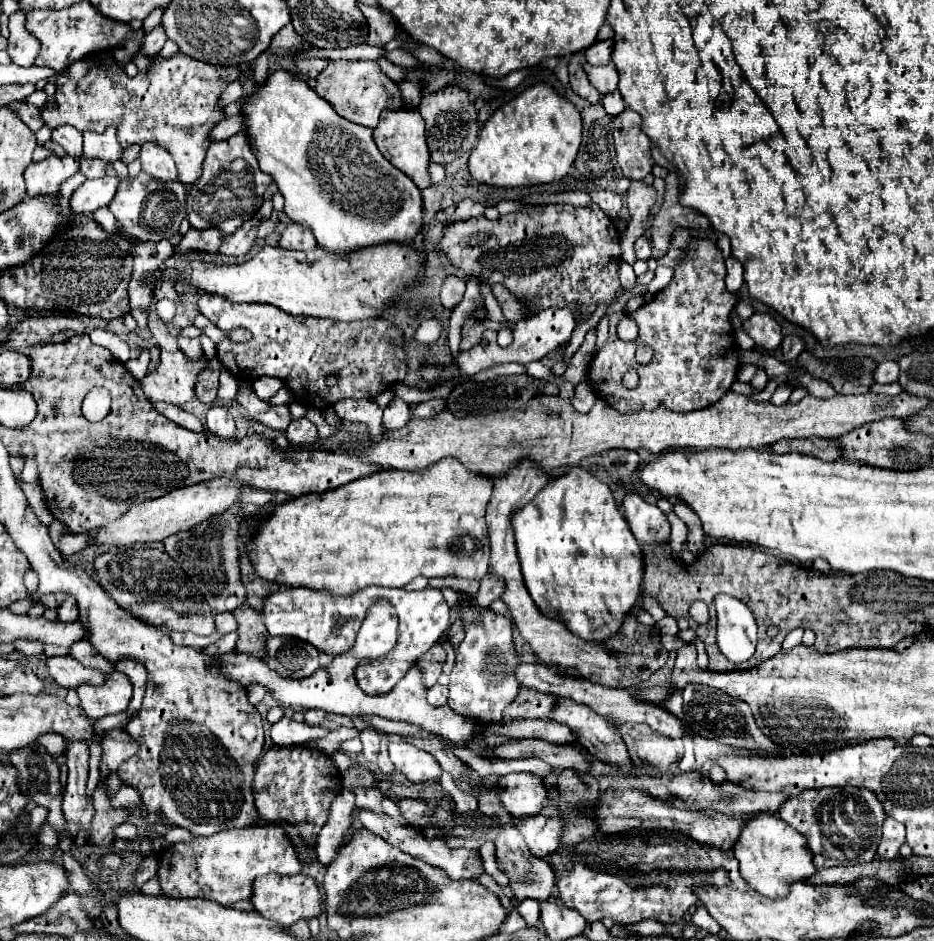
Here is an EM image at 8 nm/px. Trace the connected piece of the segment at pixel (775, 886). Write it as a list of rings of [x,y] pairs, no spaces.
[[[760,813],[750,819],[750,823],[746,823],[734,847],[734,855],[740,861],[740,873],[750,883],[750,887],[770,899],[786,897],[792,883],[804,881],[818,871],[806,837],[802,837],[776,815],[768,813]]]

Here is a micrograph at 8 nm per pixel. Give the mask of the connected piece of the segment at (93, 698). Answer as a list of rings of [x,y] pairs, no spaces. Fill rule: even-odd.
[[[112,671],[104,685],[80,685],[76,693],[86,717],[100,719],[110,713],[126,711],[132,697],[132,683],[124,673]]]

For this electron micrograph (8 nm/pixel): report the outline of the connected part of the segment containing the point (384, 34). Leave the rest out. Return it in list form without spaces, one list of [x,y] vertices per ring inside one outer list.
[[[358,1],[358,9],[364,13],[366,23],[368,23],[368,43],[370,45],[384,47],[390,39],[396,37],[396,23],[394,23],[394,17],[390,17],[390,13],[376,9],[376,7],[368,7],[360,1]]]

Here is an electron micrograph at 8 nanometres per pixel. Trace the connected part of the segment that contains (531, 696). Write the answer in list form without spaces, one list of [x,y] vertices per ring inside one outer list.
[[[520,687],[518,697],[514,699],[514,707],[508,707],[504,715],[512,719],[526,719],[526,717],[546,719],[550,715],[554,701],[556,701],[554,695],[546,695],[528,687]]]

